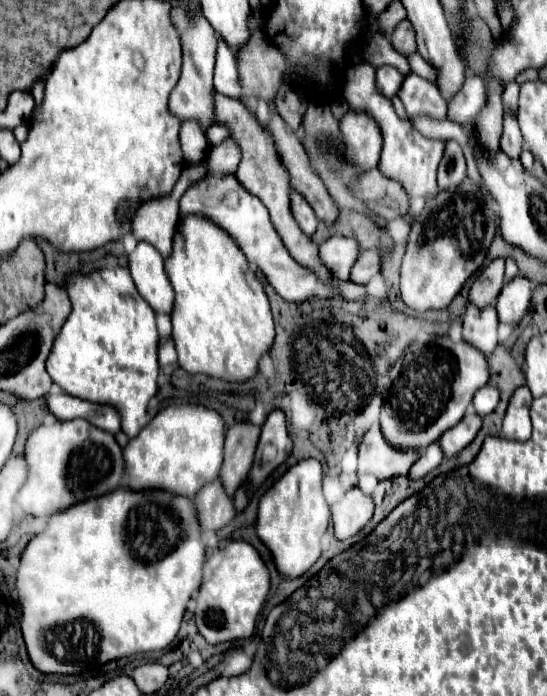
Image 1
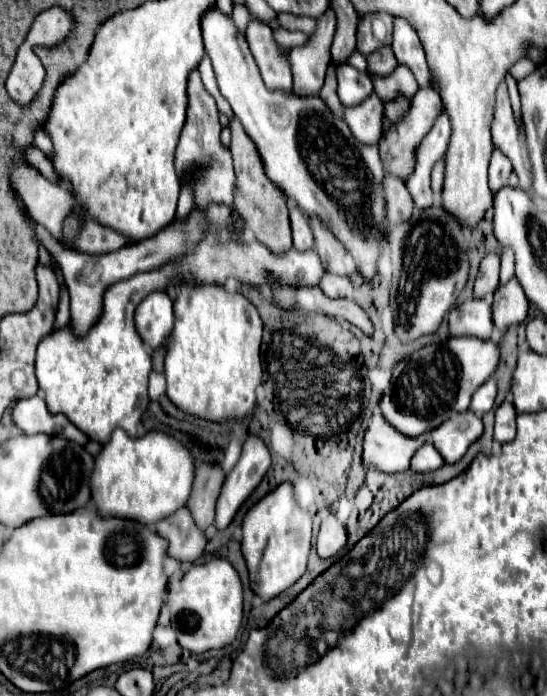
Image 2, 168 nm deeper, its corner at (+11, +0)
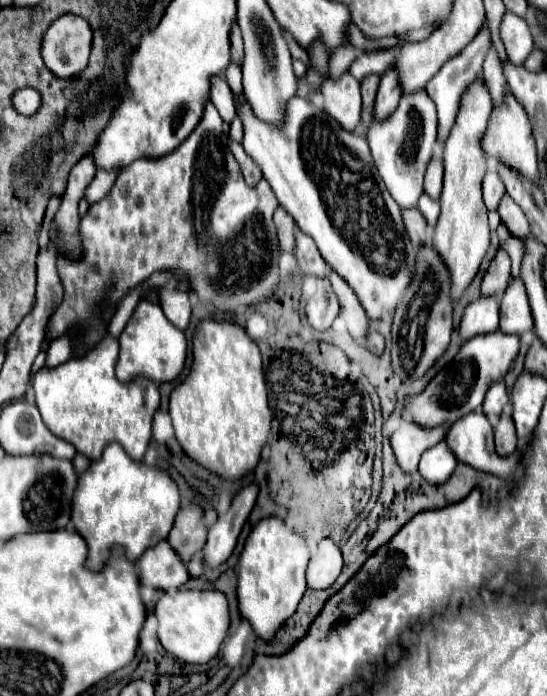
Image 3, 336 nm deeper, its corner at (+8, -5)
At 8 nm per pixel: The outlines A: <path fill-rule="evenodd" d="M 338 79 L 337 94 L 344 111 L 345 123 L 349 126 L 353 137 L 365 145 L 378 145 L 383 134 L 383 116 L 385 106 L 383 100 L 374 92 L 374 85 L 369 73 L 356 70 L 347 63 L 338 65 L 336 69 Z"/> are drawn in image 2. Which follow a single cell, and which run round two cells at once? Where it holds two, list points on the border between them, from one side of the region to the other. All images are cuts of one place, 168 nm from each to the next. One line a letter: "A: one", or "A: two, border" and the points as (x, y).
A: two, border (373, 92), (358, 104), (343, 109)

